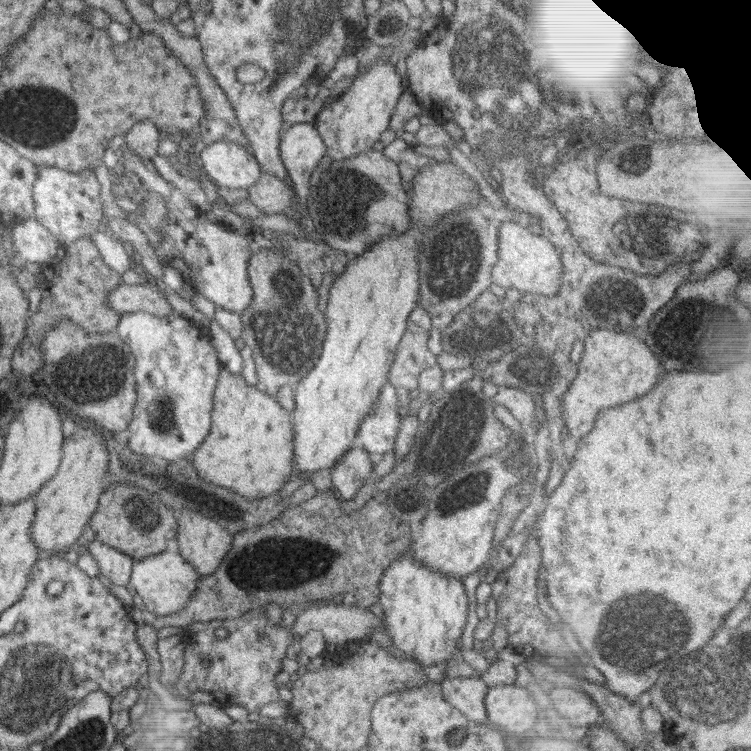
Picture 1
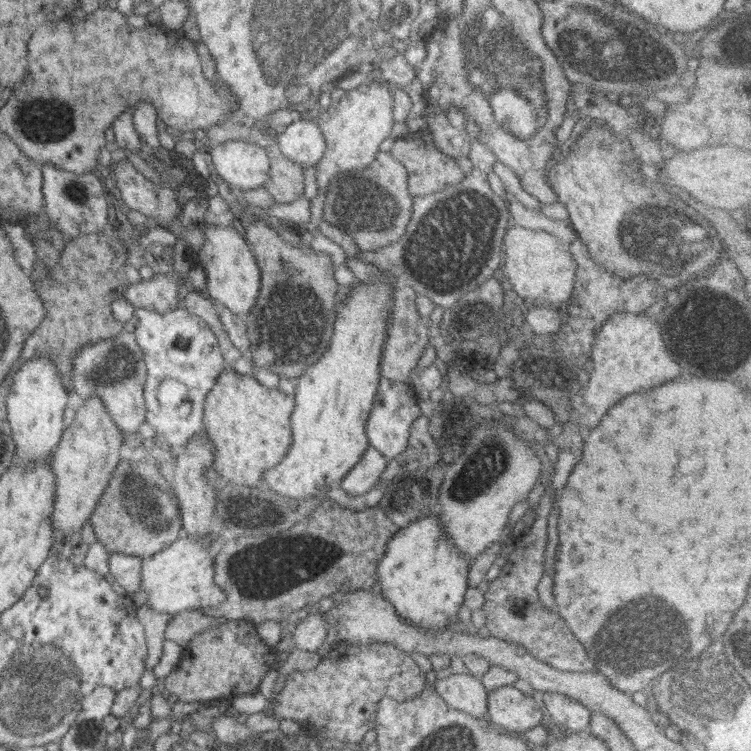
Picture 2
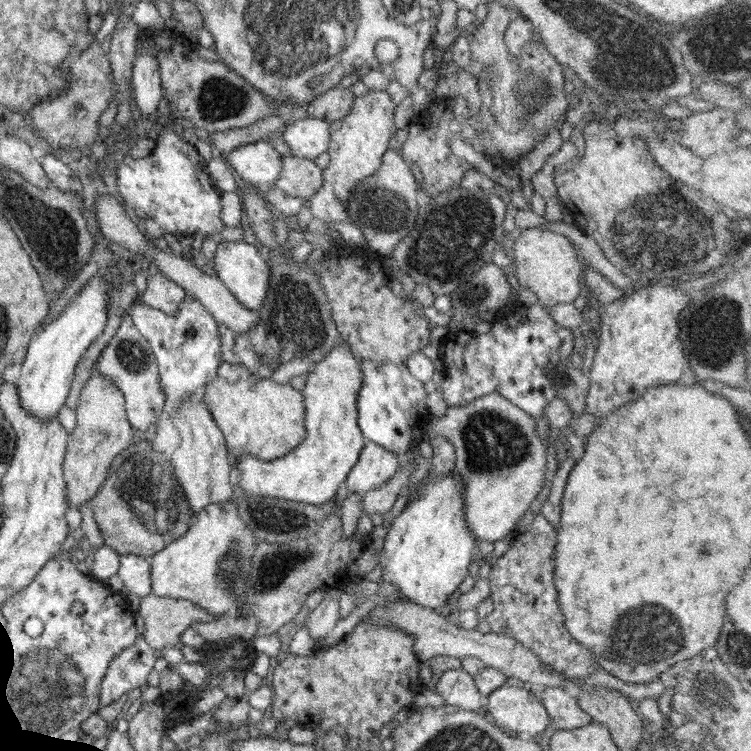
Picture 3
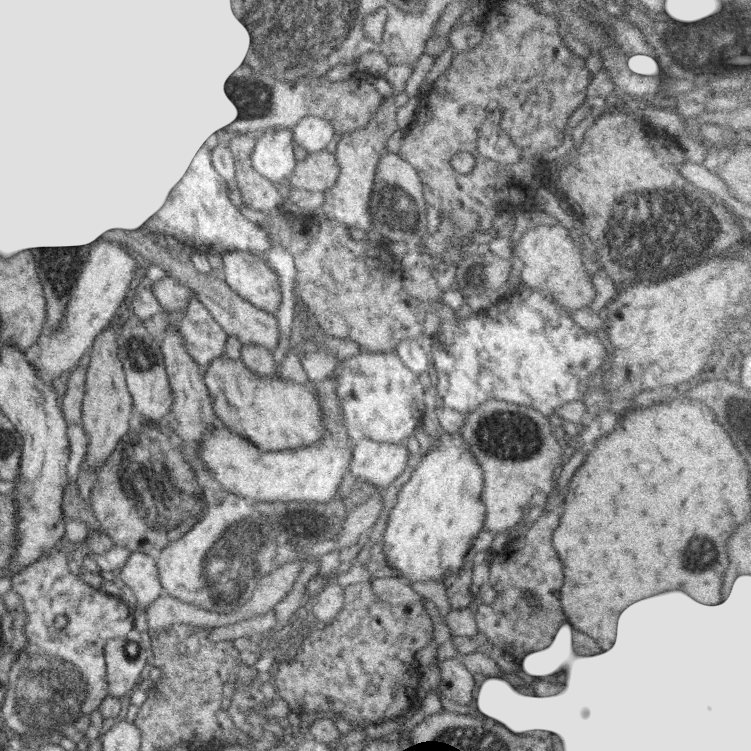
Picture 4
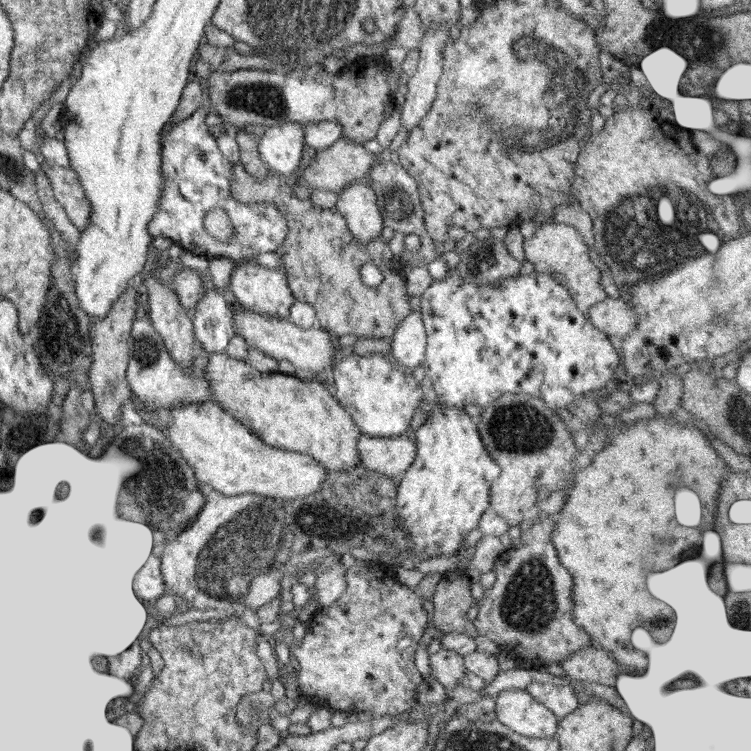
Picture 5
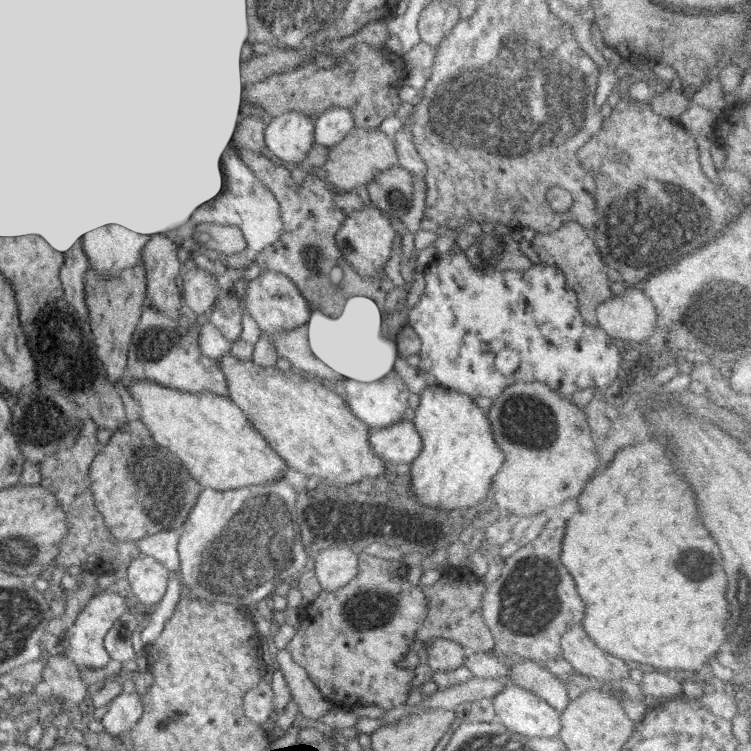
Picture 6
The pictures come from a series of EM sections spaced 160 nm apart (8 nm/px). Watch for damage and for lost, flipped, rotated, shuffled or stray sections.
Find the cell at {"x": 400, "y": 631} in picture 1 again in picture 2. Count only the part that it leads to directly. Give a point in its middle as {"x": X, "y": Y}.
{"x": 423, "y": 574}

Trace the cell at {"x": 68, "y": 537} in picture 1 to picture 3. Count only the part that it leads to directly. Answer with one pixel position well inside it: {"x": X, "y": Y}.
{"x": 103, "y": 431}

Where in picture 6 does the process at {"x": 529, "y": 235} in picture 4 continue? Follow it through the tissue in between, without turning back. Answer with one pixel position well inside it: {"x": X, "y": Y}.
{"x": 570, "y": 248}

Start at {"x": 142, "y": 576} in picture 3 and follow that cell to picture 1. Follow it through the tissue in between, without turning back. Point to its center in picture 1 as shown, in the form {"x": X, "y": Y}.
{"x": 116, "y": 566}

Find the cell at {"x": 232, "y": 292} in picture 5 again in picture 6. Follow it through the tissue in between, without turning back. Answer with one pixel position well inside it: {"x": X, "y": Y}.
{"x": 274, "y": 301}

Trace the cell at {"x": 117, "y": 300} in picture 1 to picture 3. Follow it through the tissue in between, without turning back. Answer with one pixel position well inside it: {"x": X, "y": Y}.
{"x": 162, "y": 294}

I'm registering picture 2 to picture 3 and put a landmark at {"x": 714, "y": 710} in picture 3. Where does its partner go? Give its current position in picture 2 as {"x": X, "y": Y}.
{"x": 714, "y": 710}

